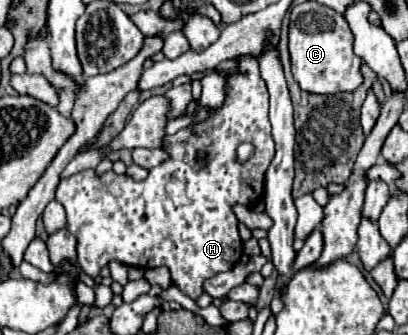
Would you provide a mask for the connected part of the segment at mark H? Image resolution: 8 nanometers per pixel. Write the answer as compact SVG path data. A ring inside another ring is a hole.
M240 57L238 69L242 69L244 75L226 77L226 81L228 81L228 97L226 97L224 105L222 105L220 109L214 109L212 115L210 115L204 123L186 127L186 129L178 131L176 135L168 135L164 141L166 141L166 151L170 151L170 155L172 155L170 161L164 161L164 163L160 163L158 167L150 169L150 173L148 173L148 177L146 177L144 181L134 181L134 179L130 179L128 175L116 175L114 171L108 171L108 173L104 173L102 177L96 177L92 169L80 171L80 173L76 173L76 175L72 175L72 177L60 181L60 185L58 185L58 189L56 189L56 201L66 209L66 215L68 215L68 227L66 227L66 229L68 229L72 235L76 235L76 239L78 239L78 259L76 259L76 261L80 263L80 267L82 267L84 273L88 273L90 277L98 277L100 269L102 269L108 261L112 261L112 259L116 259L116 261L120 261L120 263L124 263L124 265L134 265L134 267L142 267L142 269L150 269L150 267L156 267L156 265L166 265L166 267L170 269L170 273L172 273L172 283L174 283L184 295L188 295L190 299L196 301L196 299L204 293L204 281L206 281L206 279L210 279L210 277L216 275L216 273L222 273L222 271L232 269L232 267L240 261L240 257L242 257L242 239L240 239L240 235L238 235L238 219L236 219L236 215L234 215L234 211L232 211L232 205L234 205L234 203L242 203L242 205L250 207L250 205L254 205L258 199L262 199L262 193L264 193L264 173L266 173L268 163L272 161L272 155L274 155L274 139L272 139L270 121L268 121L268 91L266 91L264 79L260 77L258 61L256 61L254 57ZM244 141L248 141L248 143L254 145L254 155L252 155L252 159L248 159L244 165L240 165L240 163L234 161L234 157L236 157L236 147L238 147L240 143L244 143Z

